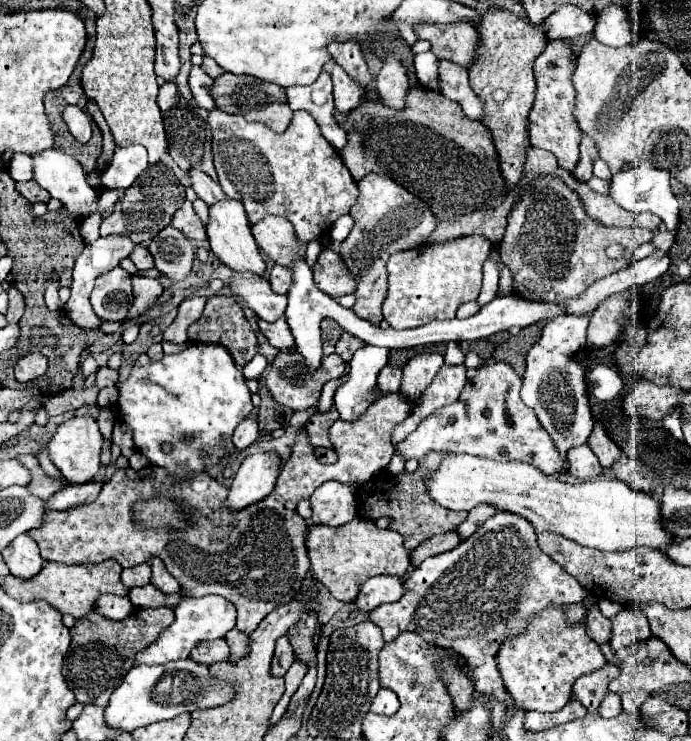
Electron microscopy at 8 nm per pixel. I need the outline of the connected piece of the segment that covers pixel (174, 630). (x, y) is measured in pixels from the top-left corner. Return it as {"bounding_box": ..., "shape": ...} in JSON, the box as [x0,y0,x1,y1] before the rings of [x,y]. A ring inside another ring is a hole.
{"bounding_box":[134,595,236,665],"shape":[[[206,595],[200,599],[192,597],[182,597],[180,603],[174,609],[176,619],[172,627],[166,627],[154,643],[150,643],[146,649],[138,651],[134,657],[134,665],[162,665],[170,661],[180,661],[188,659],[190,651],[202,643],[202,641],[212,641],[224,637],[234,625],[236,625],[236,609],[232,603],[220,595]]]}

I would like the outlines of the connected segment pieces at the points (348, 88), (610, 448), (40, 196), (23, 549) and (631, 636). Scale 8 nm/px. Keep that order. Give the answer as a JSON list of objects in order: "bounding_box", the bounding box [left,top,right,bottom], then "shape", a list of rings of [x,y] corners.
[{"bounding_box":[332,65,362,113],"shape":[[[334,65],[332,69],[332,81],[334,81],[334,103],[336,109],[342,113],[348,113],[356,109],[362,101],[362,87],[358,81],[354,81],[340,65]]]},{"bounding_box":[588,423,620,469],"shape":[[[600,423],[594,425],[594,431],[592,431],[592,435],[588,437],[588,445],[590,445],[590,449],[594,451],[594,455],[598,457],[600,465],[602,465],[604,469],[612,467],[612,465],[620,459],[620,449],[608,439],[608,435],[604,433],[604,429],[602,429]]]},{"bounding_box":[16,179,50,203],"shape":[[[32,179],[32,181],[26,181],[26,183],[16,183],[16,189],[18,189],[30,203],[38,203],[38,201],[48,203],[48,201],[50,201],[50,193],[48,193],[46,189],[42,189],[34,179]]]},{"bounding_box":[2,533,44,579],"shape":[[[28,533],[18,535],[2,551],[2,557],[4,557],[10,573],[20,579],[28,579],[28,577],[36,575],[40,571],[40,567],[44,565],[44,559],[40,557],[36,541]]]},{"bounding_box":[608,607,652,651],"shape":[[[624,607],[610,621],[612,621],[612,633],[610,633],[608,643],[614,651],[618,651],[620,647],[626,647],[626,645],[632,645],[632,643],[638,643],[638,641],[652,637],[650,627],[648,627],[648,619],[640,609]]]}]

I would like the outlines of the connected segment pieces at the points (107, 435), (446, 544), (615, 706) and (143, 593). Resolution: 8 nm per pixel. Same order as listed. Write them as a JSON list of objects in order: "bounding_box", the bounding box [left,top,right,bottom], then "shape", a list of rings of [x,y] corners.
[{"bounding_box":[97,407,115,443],"shape":[[[110,407],[100,408],[100,415],[97,419],[97,423],[103,437],[112,443],[112,433],[115,419],[113,418],[112,410]]]},{"bounding_box":[412,529,460,567],"shape":[[[456,529],[448,531],[448,533],[442,533],[442,535],[436,535],[436,537],[428,539],[428,543],[422,543],[420,547],[416,547],[412,551],[412,565],[418,567],[426,557],[446,553],[446,551],[454,549],[458,543],[460,543],[460,535],[458,535]]]},{"bounding_box":[598,693,622,719],"shape":[[[608,693],[608,695],[604,697],[604,701],[600,703],[600,707],[598,707],[598,713],[600,713],[602,717],[606,717],[606,719],[616,717],[620,711],[622,711],[620,695],[616,695],[616,693]]]},{"bounding_box":[128,585,168,607],"shape":[[[152,585],[130,589],[128,597],[134,607],[168,607],[168,597],[156,591]]]}]

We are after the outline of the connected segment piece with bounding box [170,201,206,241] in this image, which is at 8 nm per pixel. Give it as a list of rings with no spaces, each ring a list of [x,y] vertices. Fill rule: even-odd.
[[[184,201],[182,207],[174,213],[172,217],[172,227],[180,229],[186,237],[190,239],[198,239],[198,241],[204,241],[206,235],[204,235],[204,225],[200,221],[200,217],[194,213],[192,209],[192,203],[190,201]]]

